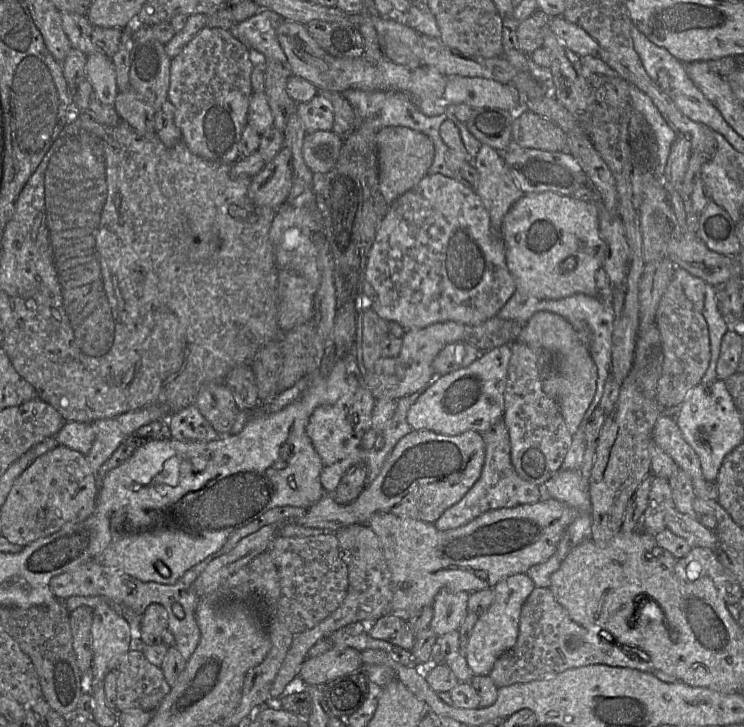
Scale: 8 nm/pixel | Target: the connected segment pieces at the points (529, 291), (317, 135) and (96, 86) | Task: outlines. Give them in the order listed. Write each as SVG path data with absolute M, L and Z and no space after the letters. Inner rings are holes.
M554 192L524 194L505 215L501 235L516 292L542 300L575 294L600 296L596 273L602 268L606 244L600 234L594 202Z
M333 131L306 133L303 141L303 159L313 174L328 173L338 161L343 139Z
M102 51L87 55L86 76L90 81L97 99L113 106L118 94L116 72L112 60Z

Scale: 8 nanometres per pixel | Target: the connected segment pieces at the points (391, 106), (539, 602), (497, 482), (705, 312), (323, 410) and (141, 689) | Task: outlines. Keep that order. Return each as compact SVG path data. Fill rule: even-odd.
M348 89L344 91L342 95L353 107L358 121L375 120L375 122L377 122L377 128L407 127L428 136L434 146L434 156L433 162L429 167L427 174L442 174L446 177L453 178L464 185L468 185L466 181L461 178L459 172L453 172L446 166L445 155L449 148L444 144L440 137L440 126L449 118L456 124L459 129L465 150L470 158L469 163L473 163L473 160L477 156L482 144L468 131L465 123L457 121L450 111L445 111L436 116L426 116L417 108L410 95L408 95L406 92L400 91L363 91L359 89Z
M535 587L522 606L515 645L495 662L489 676L499 687L542 680L570 668L593 664L628 667L653 673L652 664L640 652L624 648L600 636L600 628L586 628L573 621L549 588Z
M503 419L482 432L481 436L485 445L485 460L481 475L467 494L448 508L434 523L440 531L459 528L491 510L533 504L540 500L539 486L519 477L511 463L510 437Z
M708 283L705 288L705 300L701 313L708 325L711 351L710 364L702 378L702 382L709 383L717 379L717 360L719 358L721 341L728 330L728 326L718 310L715 288Z
M352 354L349 360L347 390L334 404L316 408L306 428L307 434L322 460L320 479L327 494L333 494L348 470L359 464L363 464L367 468L365 487L373 482L380 473L395 445L413 430L407 421L407 412L426 388L424 387L418 392L405 396L397 401L395 413L382 432L384 438L382 448L364 449L362 439L364 434L371 428L372 413L376 399L372 393L360 383L360 377L360 369L355 355Z
M130 649L118 668L117 711L155 710L171 688L161 667L150 663L140 650Z

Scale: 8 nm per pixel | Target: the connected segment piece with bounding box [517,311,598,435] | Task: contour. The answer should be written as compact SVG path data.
M548 311L536 312L522 325L517 341L556 355L556 368L552 369L551 374L543 380L543 390L556 401L568 431L574 435L578 431L597 389L597 367L589 349L582 344L573 326L564 317Z

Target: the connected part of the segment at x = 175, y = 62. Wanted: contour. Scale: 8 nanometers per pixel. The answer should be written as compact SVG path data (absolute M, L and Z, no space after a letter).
M205 26L182 52L171 59L168 99L174 106L174 121L181 130L189 150L211 162L233 165L240 157L240 140L248 123L249 99L253 92L251 73L253 63L248 48L237 40L230 30Z

